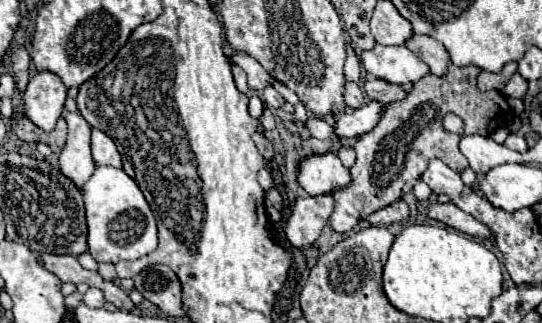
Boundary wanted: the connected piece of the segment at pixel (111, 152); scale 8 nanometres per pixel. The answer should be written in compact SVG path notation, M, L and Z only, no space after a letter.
M96 128L92 130L92 156L94 156L96 166L122 168L122 160L120 160L116 144L112 142L112 138L108 138L106 134L102 134Z

